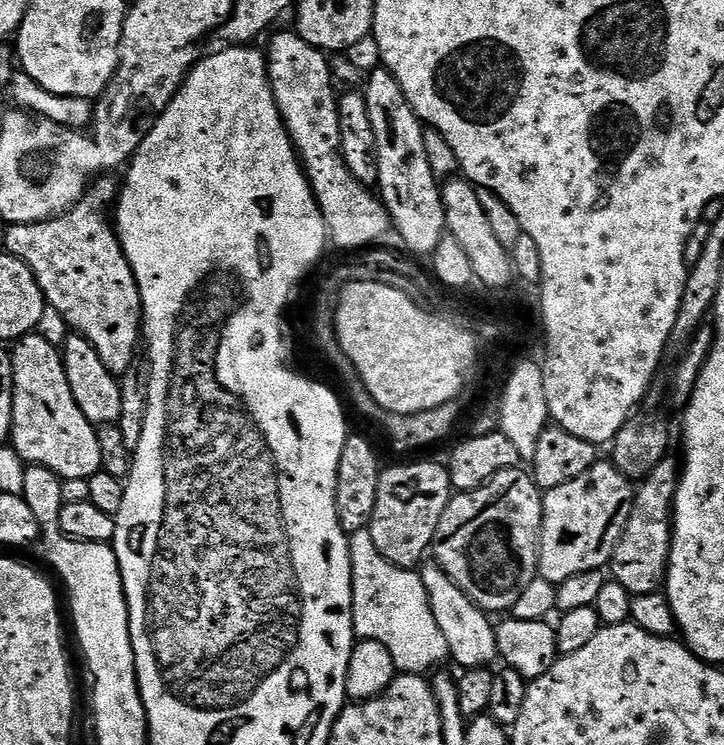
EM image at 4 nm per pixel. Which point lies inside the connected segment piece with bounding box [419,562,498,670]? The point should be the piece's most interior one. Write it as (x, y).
(470, 636)

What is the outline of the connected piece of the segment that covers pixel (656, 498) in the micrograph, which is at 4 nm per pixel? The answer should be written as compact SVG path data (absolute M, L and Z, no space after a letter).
M667 456L639 485L623 538L612 555L613 581L634 596L655 594L667 581L669 551L672 548L672 504L679 480L679 463Z

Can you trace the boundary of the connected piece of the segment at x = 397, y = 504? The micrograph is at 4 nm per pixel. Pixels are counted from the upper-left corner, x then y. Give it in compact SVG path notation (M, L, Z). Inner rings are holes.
M420 460L417 464L385 467L380 473L372 522L366 529L370 538L374 538L374 546L378 546L378 554L399 568L419 569L425 559L424 548L431 549L435 545L438 522L442 522L442 514L446 514L446 506L453 495L451 474L443 463ZM388 528L392 532L388 532ZM404 528L412 529L407 532Z

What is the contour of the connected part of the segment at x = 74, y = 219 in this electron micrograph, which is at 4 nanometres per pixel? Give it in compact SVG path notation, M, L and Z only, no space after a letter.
M108 174L101 175L84 193L84 199L60 216L42 220L37 224L14 224L7 229L4 244L7 255L17 256L34 274L42 290L47 307L52 308L72 327L71 331L84 336L102 358L110 374L122 378L133 368L136 361L136 347L142 341L142 305L140 288L132 273L130 262L116 237L113 221L104 211L113 207L118 196L118 184Z

